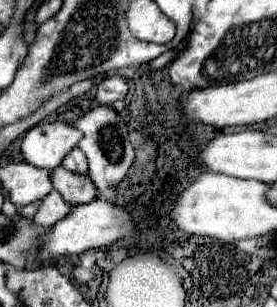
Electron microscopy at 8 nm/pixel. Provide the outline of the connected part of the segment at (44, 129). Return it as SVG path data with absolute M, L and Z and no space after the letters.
M41 123L29 129L21 141L21 153L27 163L43 169L55 169L65 155L83 139L71 123Z

